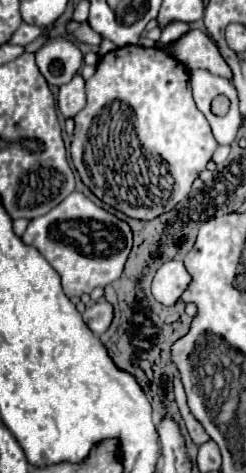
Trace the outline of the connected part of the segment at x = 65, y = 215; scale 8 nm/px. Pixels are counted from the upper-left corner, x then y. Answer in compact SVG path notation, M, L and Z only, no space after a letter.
M73 192L47 214L33 218L21 240L27 246L37 248L57 270L67 296L81 296L97 286L107 286L121 276L123 264L131 252L133 236L129 224L95 206L81 192Z

